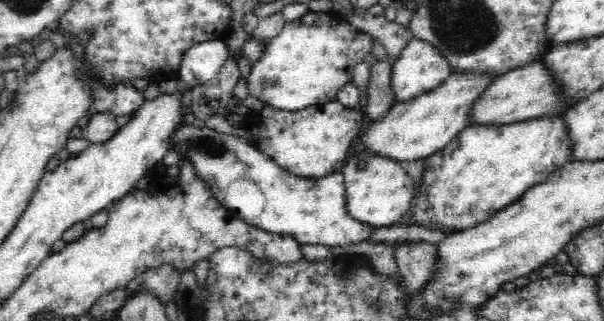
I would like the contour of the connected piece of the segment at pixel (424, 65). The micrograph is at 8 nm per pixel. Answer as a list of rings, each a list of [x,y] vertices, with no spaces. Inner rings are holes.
[[[413,39],[391,68],[391,90],[398,103],[438,88],[450,76],[451,66],[435,46]]]

